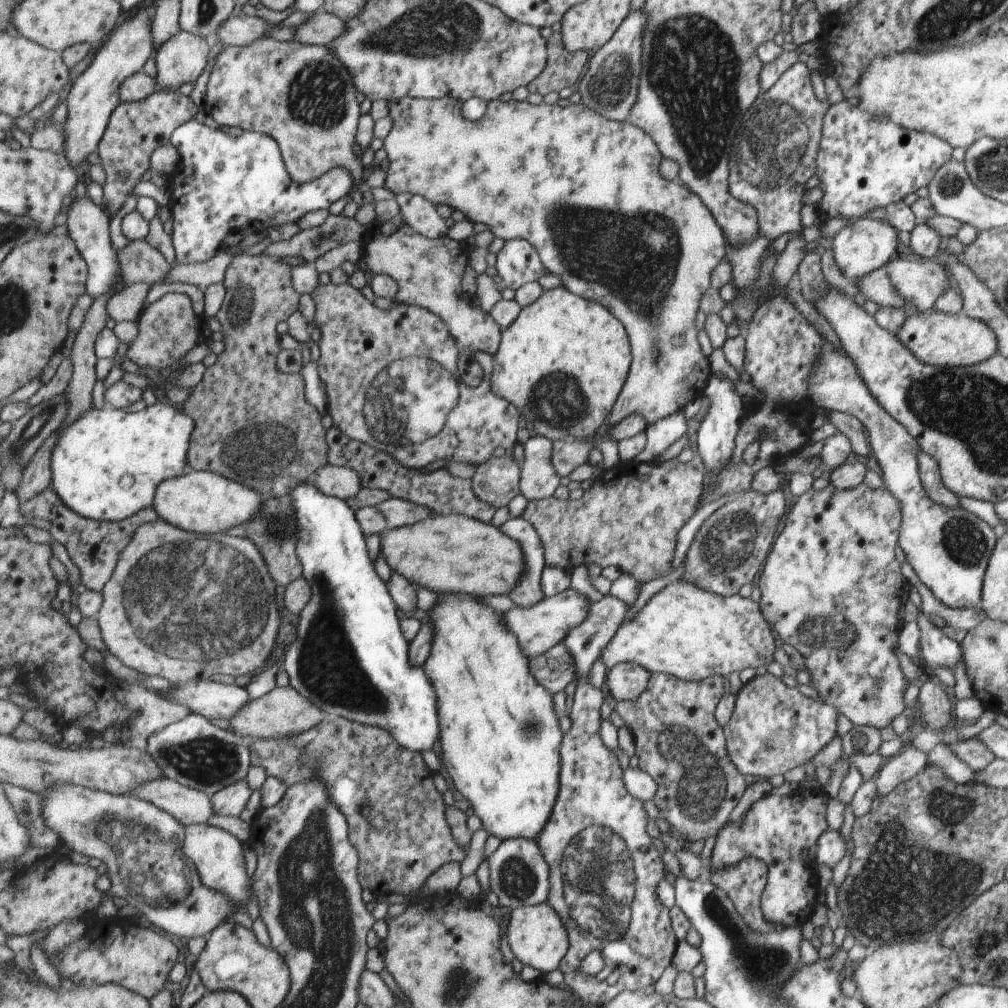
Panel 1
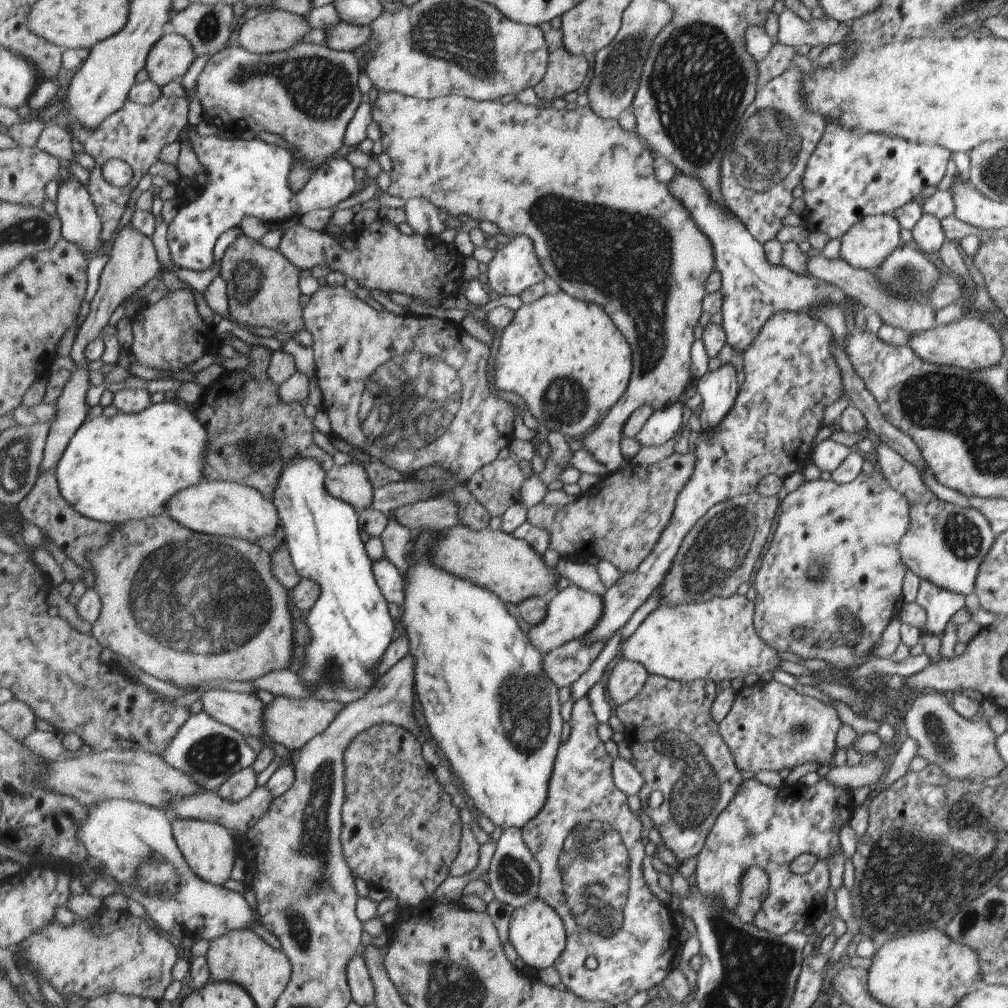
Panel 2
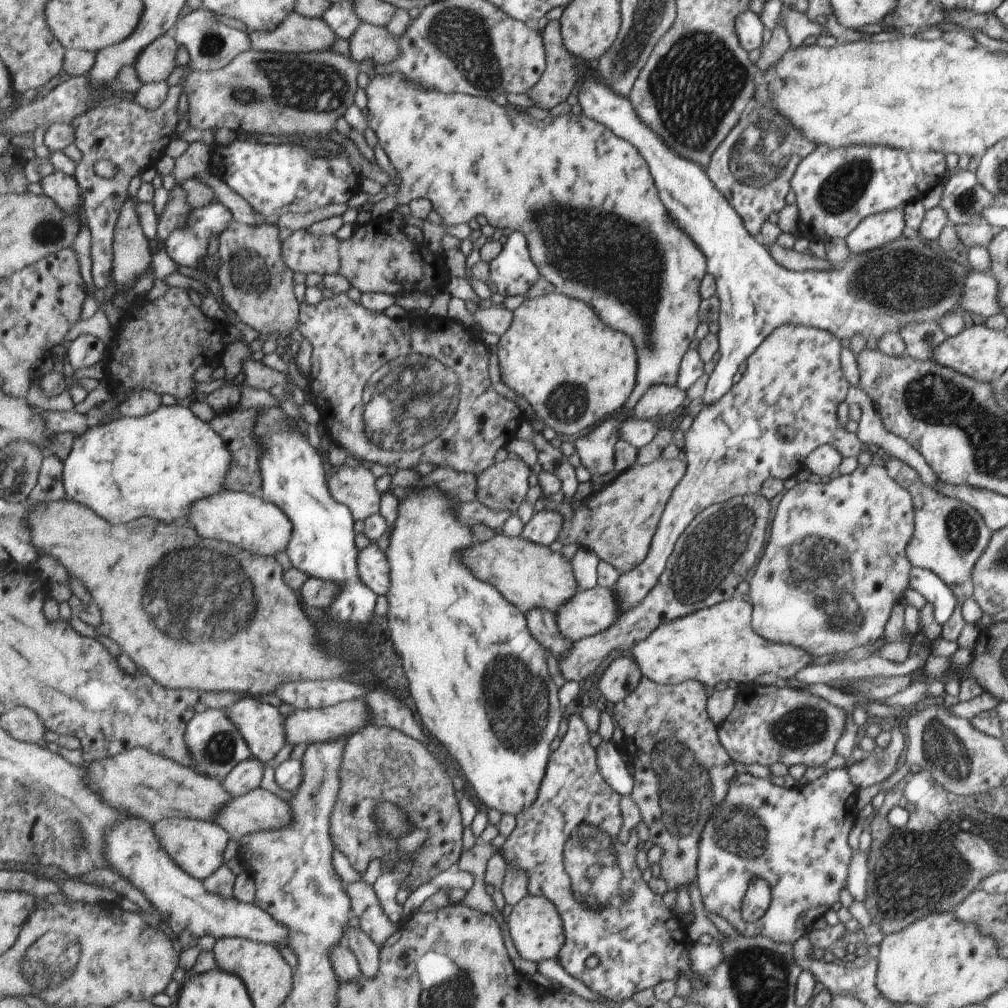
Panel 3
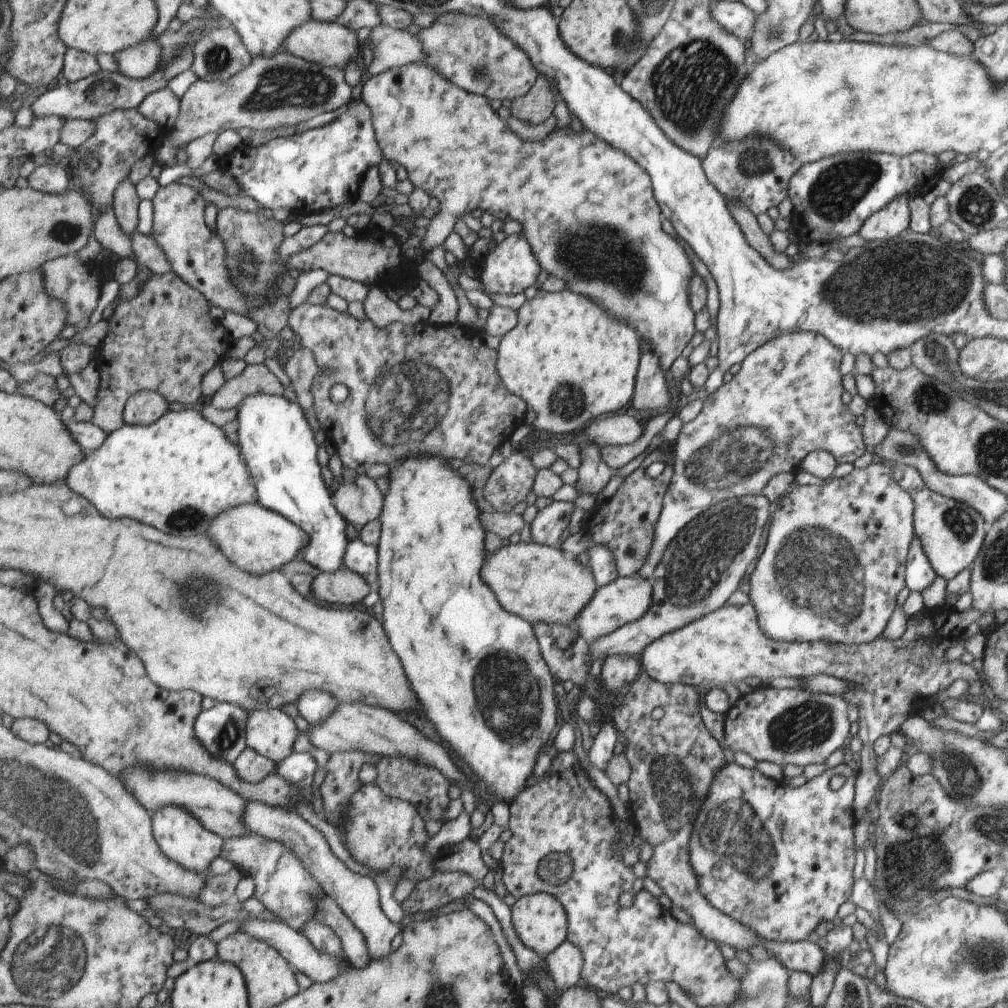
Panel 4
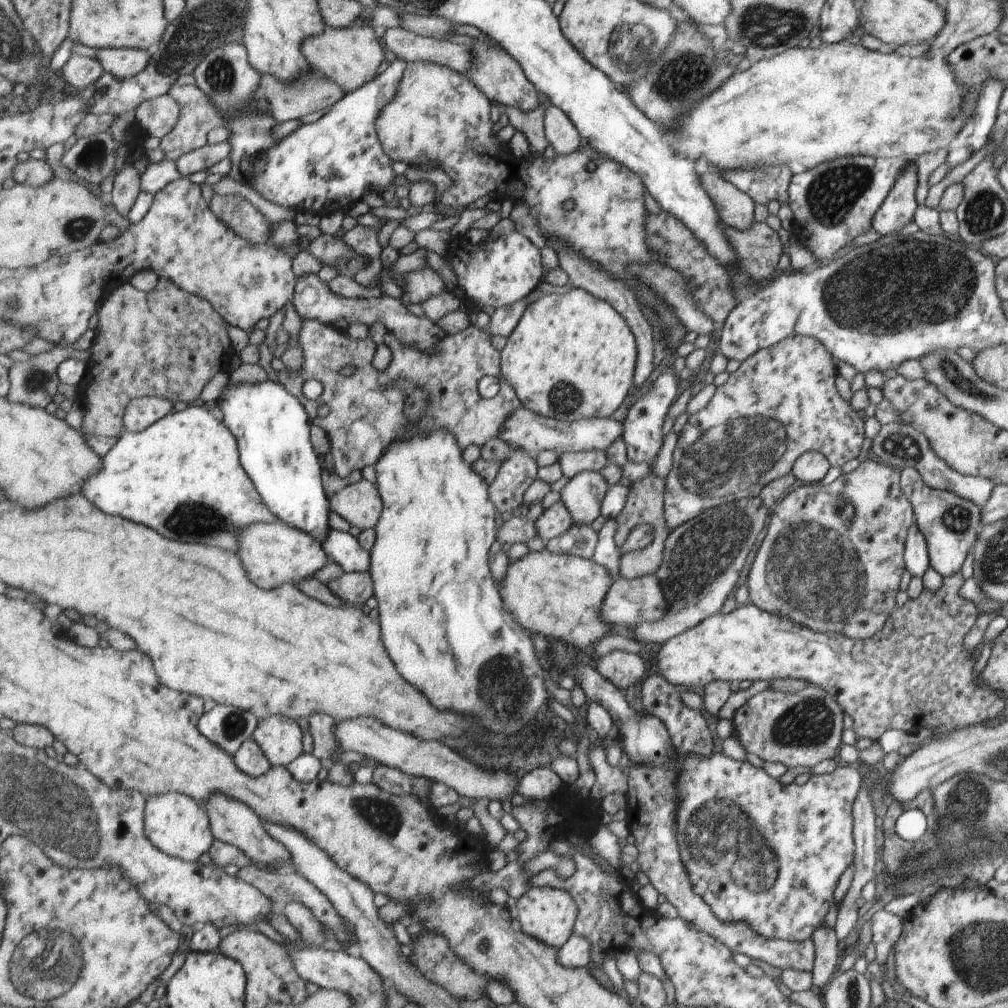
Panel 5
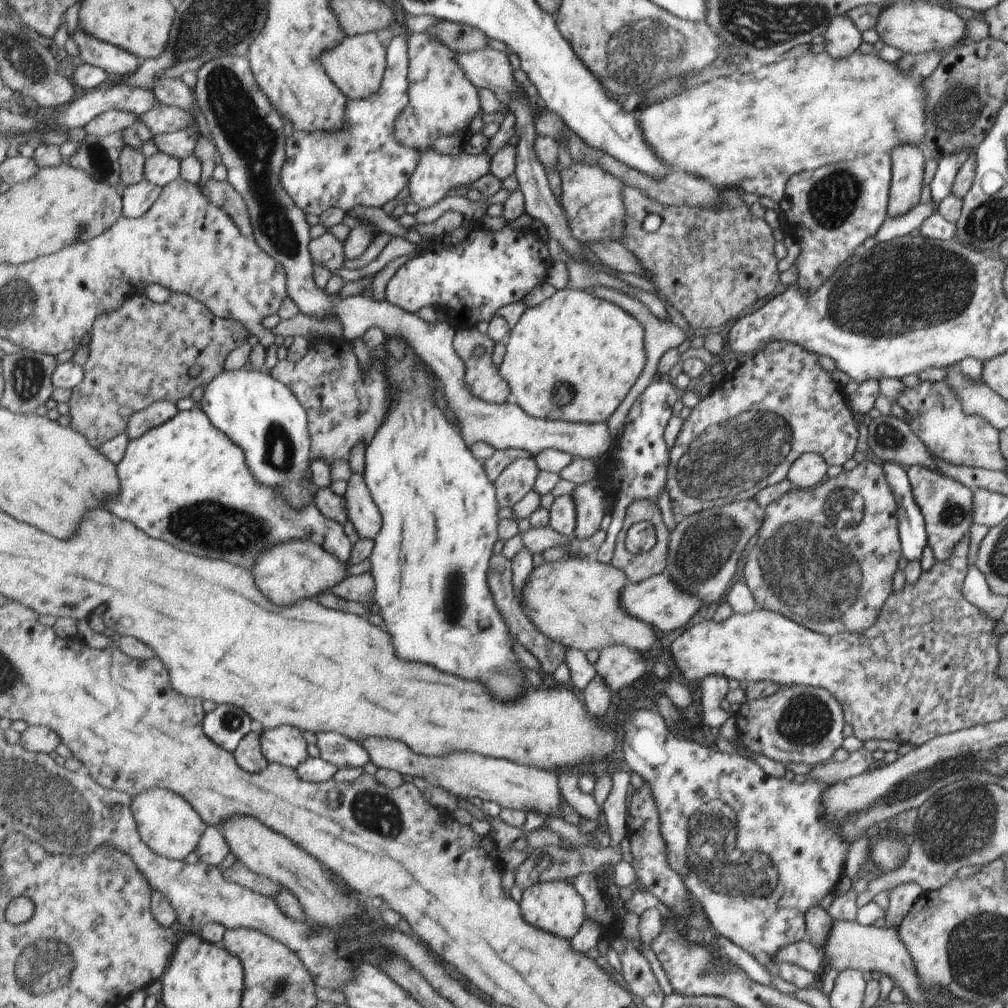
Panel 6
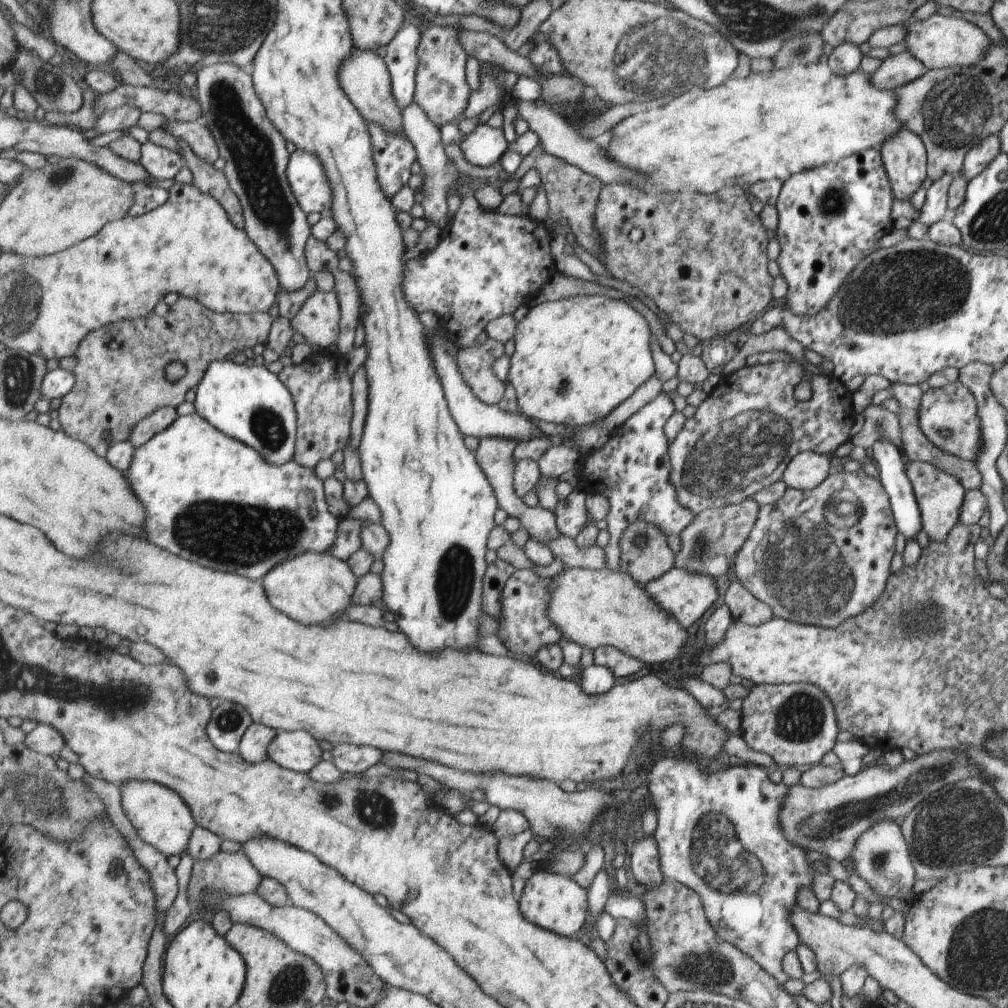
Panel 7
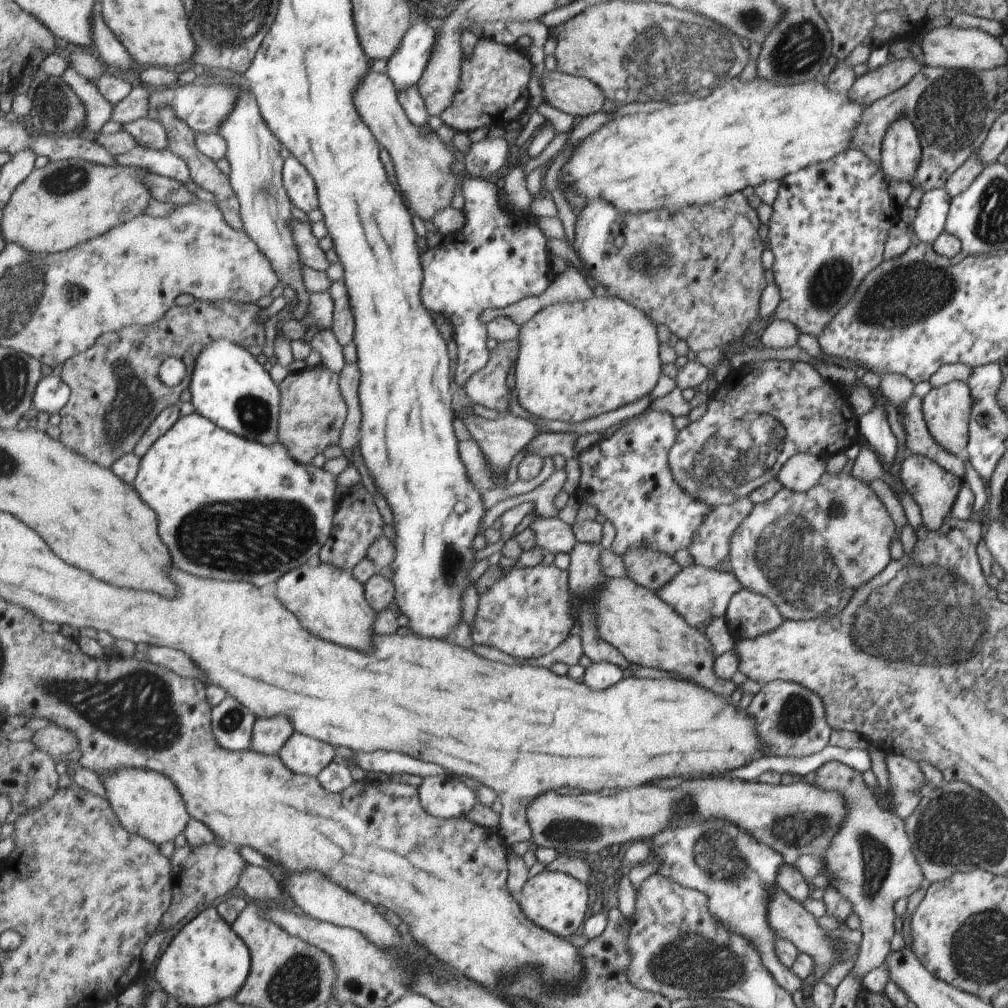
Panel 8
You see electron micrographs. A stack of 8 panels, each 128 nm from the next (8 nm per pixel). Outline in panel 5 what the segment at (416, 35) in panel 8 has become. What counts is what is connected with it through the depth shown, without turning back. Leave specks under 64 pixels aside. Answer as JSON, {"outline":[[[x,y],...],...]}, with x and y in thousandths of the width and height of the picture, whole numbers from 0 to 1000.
{"outline":[[[392,57],[377,74],[368,81],[362,82],[360,86],[342,94],[317,118],[312,122],[299,124],[288,134],[279,138],[268,150],[266,157],[256,162],[254,177],[249,181],[249,185],[270,201],[284,204],[291,210],[306,209],[316,214],[336,209],[342,210],[351,200],[358,202],[363,192],[378,192],[383,187],[394,187],[394,174],[400,166],[379,147],[372,123],[378,109],[393,95],[403,65],[403,60]]]}

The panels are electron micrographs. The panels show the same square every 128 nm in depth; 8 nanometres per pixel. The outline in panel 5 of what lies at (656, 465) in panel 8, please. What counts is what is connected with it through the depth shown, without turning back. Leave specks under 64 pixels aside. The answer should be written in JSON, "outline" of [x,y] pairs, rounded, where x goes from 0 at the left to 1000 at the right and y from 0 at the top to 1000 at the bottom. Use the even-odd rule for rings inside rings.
{"outline":[[[658,369],[647,377],[646,383],[631,396],[623,405],[617,419],[617,435],[621,444],[621,454],[627,459],[640,459],[646,466],[647,458],[651,455],[656,444],[656,421],[660,417],[662,405],[666,403],[668,395],[672,391],[670,375],[664,369]],[[607,513],[599,516],[596,523],[592,523],[593,537],[590,541],[586,556],[598,561],[601,566],[610,575],[612,572],[613,556],[615,555],[616,545],[610,539],[611,516]]]}

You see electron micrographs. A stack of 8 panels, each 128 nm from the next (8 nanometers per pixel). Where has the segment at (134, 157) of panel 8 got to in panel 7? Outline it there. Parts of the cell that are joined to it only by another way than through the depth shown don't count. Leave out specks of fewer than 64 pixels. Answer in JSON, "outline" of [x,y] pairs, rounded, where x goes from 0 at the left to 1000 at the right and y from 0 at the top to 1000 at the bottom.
{"outline":[[[150,139],[141,143],[139,161],[157,182],[167,184],[180,171],[186,161],[174,148],[157,144]]]}

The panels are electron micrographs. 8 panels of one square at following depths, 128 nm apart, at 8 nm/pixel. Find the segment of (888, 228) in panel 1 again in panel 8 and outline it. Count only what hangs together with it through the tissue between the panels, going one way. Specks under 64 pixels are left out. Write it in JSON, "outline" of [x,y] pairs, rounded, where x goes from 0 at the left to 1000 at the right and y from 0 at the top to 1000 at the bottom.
{"outline":[[[894,114],[881,123],[873,143],[873,165],[880,175],[903,180],[913,161],[912,133],[903,119]]]}

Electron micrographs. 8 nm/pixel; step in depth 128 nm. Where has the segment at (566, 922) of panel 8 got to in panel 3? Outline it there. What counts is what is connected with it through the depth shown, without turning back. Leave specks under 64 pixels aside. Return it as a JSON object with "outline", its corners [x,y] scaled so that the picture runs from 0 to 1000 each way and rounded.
{"outline":[[[521,888],[509,898],[502,911],[505,929],[517,950],[534,955],[544,950],[553,950],[560,937],[559,912],[552,898],[543,890]]]}

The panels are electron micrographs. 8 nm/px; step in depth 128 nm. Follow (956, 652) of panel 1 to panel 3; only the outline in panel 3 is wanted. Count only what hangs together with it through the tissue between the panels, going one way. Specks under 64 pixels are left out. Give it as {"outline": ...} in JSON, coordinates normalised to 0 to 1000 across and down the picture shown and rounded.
{"outline":[[[906,563],[902,570],[902,583],[914,589],[920,598],[925,599],[926,613],[930,617],[935,618],[943,611],[947,595],[941,583],[923,565]]]}

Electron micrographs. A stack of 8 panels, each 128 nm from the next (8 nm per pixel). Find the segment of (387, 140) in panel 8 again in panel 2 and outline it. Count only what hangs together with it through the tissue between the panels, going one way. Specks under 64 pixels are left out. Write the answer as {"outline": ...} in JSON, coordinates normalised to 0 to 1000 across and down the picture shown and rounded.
{"outline":[[[271,8],[241,22],[234,42],[250,53],[286,51],[301,43],[309,29],[305,18]]]}

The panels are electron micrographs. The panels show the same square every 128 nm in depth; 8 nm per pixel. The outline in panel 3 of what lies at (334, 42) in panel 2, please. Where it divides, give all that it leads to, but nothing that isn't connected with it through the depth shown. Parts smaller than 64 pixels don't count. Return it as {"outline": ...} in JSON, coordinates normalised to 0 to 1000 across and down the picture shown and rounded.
{"outline":[[[358,22],[345,39],[347,58],[355,63],[367,59],[372,69],[397,55],[394,38],[390,38],[381,26]]]}

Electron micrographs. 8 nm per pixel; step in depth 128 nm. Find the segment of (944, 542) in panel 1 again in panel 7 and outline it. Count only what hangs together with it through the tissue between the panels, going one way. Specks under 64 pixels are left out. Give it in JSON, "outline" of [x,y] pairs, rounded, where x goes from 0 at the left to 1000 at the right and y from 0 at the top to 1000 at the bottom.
{"outline":[[[899,457],[898,470],[905,482],[905,487],[912,505],[913,520],[922,537],[935,537],[939,534],[944,522],[951,518],[952,502],[956,498],[955,481],[941,469],[924,459]]]}

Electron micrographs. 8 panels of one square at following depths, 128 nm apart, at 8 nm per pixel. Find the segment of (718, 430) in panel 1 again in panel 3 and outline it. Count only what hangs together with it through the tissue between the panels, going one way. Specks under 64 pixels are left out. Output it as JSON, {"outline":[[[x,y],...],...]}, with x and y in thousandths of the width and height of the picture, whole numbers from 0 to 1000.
{"outline":[[[589,73],[580,76],[572,91],[572,101],[576,113],[599,124],[610,135],[624,140],[632,151],[639,156],[646,172],[652,190],[656,190],[656,202],[664,206],[663,214],[668,214],[672,226],[678,226],[684,232],[688,242],[697,251],[701,259],[701,270],[707,274],[713,298],[712,311],[712,349],[713,355],[704,371],[696,391],[699,402],[709,400],[727,382],[727,371],[731,369],[733,361],[741,356],[755,339],[764,330],[776,322],[799,322],[815,328],[823,329],[832,337],[842,337],[846,333],[855,333],[857,336],[868,335],[871,338],[879,330],[890,330],[894,324],[902,320],[913,320],[918,317],[931,320],[939,311],[956,308],[949,302],[953,296],[953,282],[959,268],[955,264],[936,253],[930,246],[926,248],[922,242],[912,234],[885,238],[851,253],[843,252],[833,264],[821,267],[805,267],[787,269],[777,266],[762,253],[761,246],[753,237],[741,229],[730,207],[721,199],[721,196],[711,188],[699,167],[691,160],[687,160],[673,154],[664,147],[656,135],[644,124],[641,124],[633,115],[623,96],[617,96],[607,90],[598,80]]]}

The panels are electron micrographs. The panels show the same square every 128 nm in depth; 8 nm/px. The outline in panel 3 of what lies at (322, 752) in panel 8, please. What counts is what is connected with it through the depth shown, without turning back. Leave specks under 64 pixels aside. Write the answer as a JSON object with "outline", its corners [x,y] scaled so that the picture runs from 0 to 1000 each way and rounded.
{"outline":[[[243,691],[223,706],[237,721],[251,751],[267,756],[285,740],[285,711],[277,706],[277,702],[251,691]]]}

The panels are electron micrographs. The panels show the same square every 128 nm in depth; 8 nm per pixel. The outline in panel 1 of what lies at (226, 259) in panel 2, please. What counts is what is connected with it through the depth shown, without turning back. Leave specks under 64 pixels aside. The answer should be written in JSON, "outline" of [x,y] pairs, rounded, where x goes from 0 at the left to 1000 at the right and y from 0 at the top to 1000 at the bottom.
{"outline":[[[237,251],[231,255],[221,280],[224,284],[223,298],[219,308],[215,312],[215,318],[223,333],[223,337],[221,338],[223,340],[223,348],[215,353],[216,356],[212,362],[206,364],[202,376],[194,384],[189,385],[189,391],[186,395],[186,399],[180,403],[181,407],[194,417],[194,429],[192,430],[188,449],[188,464],[195,467],[211,467],[235,478],[247,481],[260,488],[262,492],[278,493],[287,491],[297,479],[310,476],[316,466],[327,460],[327,456],[325,455],[325,427],[320,425],[320,419],[318,419],[320,411],[304,394],[304,377],[302,376],[302,372],[286,372],[276,365],[276,353],[280,346],[277,345],[278,332],[275,331],[275,321],[279,317],[287,317],[287,313],[297,308],[297,296],[299,296],[297,289],[291,286],[289,265],[285,260],[281,260],[277,254]]]}

